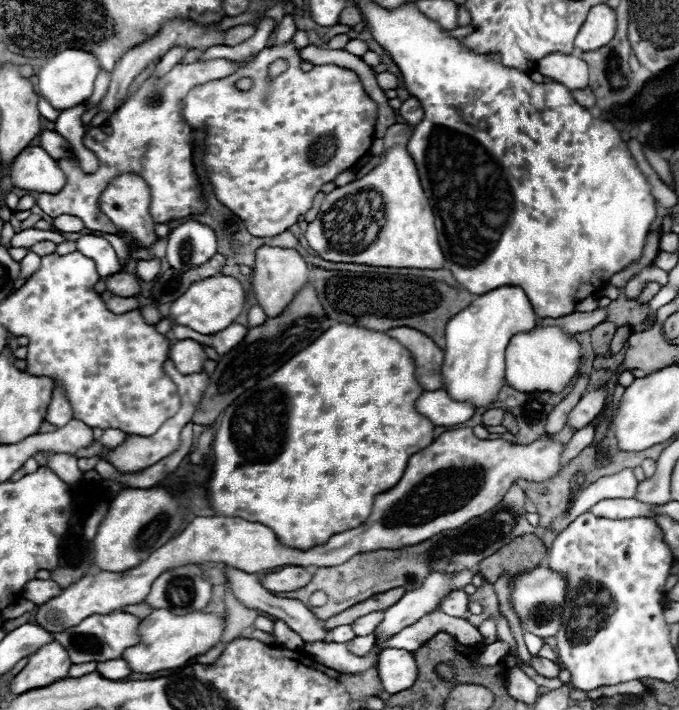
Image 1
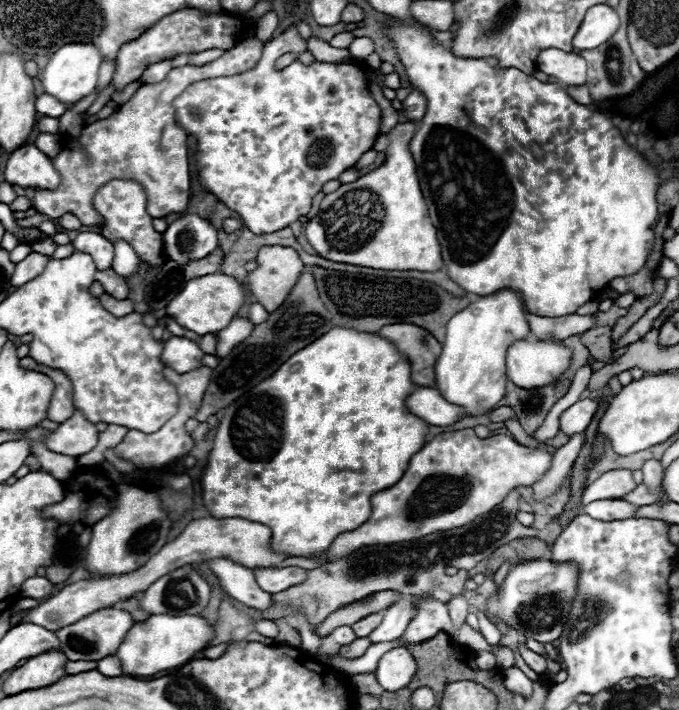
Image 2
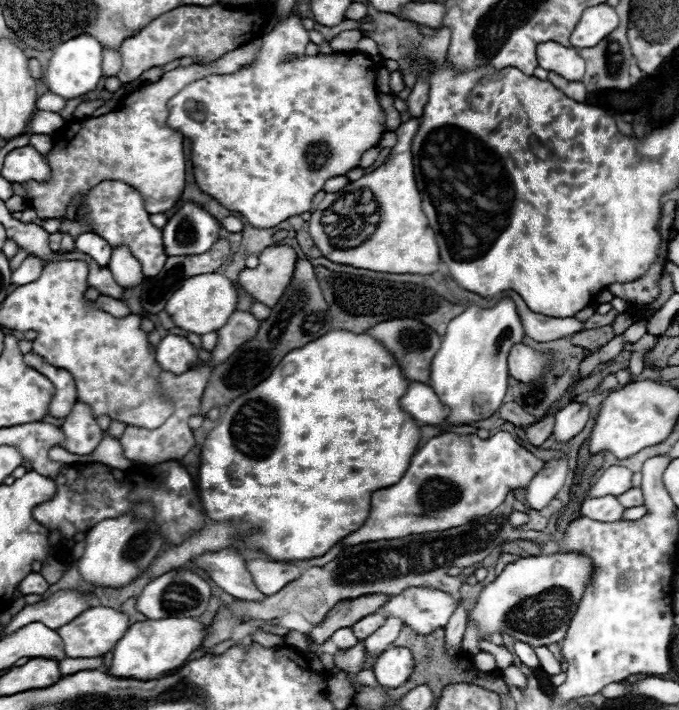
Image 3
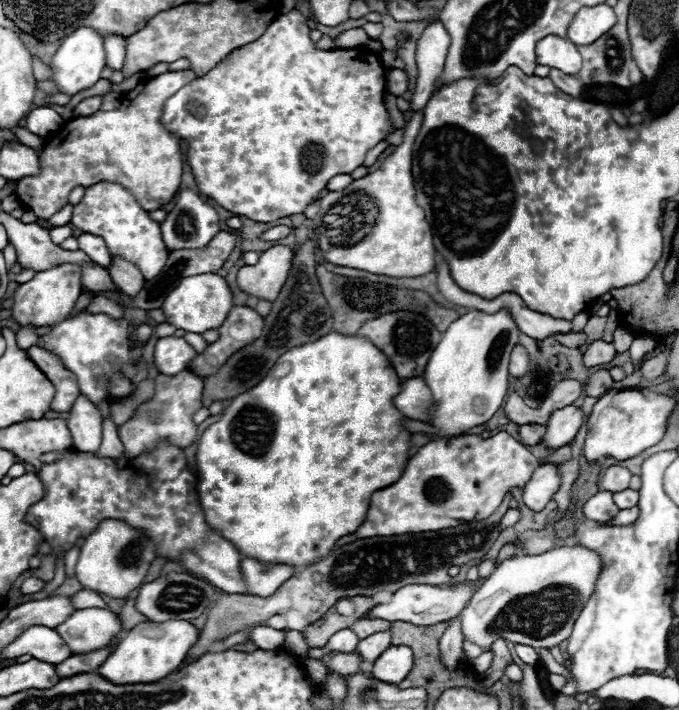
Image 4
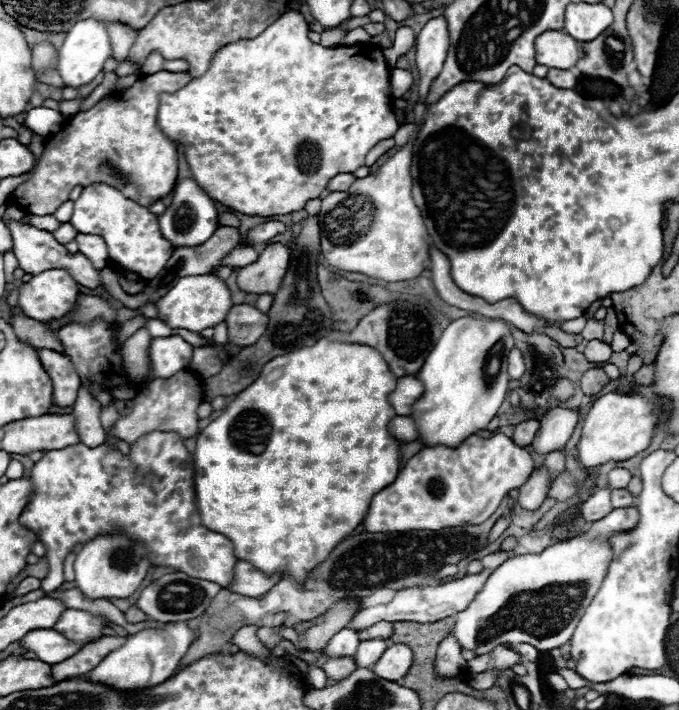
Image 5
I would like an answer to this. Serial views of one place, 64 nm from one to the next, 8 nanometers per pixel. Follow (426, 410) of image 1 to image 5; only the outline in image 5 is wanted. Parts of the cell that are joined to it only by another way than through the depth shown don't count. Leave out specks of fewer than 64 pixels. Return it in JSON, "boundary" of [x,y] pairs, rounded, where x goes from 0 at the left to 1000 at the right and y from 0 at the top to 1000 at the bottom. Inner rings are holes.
{"boundary":[[[595,530],[586,532],[586,544],[583,549],[571,558],[574,569],[580,572],[583,583],[589,586],[604,586],[607,583],[607,572],[616,561],[622,561],[624,555],[624,544],[622,538],[611,530]]]}

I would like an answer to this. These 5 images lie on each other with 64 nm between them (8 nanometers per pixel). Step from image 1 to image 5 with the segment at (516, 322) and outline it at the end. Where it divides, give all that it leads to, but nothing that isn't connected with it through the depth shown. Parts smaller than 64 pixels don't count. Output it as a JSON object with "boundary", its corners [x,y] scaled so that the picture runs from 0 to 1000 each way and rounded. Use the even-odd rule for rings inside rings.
{"boundary":[[[707,442],[683,445],[669,451],[648,473],[642,482],[639,493],[630,499],[622,521],[613,527],[616,535],[624,538],[627,552],[619,566],[610,569],[607,589],[616,600],[616,614],[619,620],[627,623],[627,628],[675,628],[683,623],[689,614],[695,614],[701,606],[713,606],[719,594],[730,586],[736,569],[742,566],[748,555],[748,499],[757,490],[757,473],[748,462],[748,454],[733,451],[733,448],[710,448]]]}

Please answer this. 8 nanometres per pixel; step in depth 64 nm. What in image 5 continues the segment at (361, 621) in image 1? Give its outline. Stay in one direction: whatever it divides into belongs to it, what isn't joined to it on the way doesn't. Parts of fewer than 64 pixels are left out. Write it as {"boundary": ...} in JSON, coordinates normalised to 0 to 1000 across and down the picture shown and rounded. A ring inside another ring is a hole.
{"boundary":[[[554,876],[539,887],[527,887],[530,901],[545,901],[545,899],[574,899],[577,896],[577,876]]]}

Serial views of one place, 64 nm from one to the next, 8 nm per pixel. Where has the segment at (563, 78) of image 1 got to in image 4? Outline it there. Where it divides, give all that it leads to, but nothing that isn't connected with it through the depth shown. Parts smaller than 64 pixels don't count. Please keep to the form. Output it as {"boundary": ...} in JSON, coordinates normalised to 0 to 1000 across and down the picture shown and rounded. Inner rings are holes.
{"boundary":[[[804,51],[789,62],[792,90],[819,96],[837,107],[845,107],[857,96],[857,82],[851,68],[839,56],[828,56],[822,51]]]}

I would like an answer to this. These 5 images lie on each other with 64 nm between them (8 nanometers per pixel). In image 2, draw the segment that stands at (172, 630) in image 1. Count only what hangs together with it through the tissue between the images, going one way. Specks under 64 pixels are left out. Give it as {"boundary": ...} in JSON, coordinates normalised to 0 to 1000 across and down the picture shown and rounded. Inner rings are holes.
{"boundary":[[[224,865],[212,876],[200,876],[194,887],[189,890],[186,901],[174,913],[171,924],[180,932],[183,949],[189,952],[224,952],[236,944],[250,944],[271,938],[283,924],[306,910],[306,904],[315,899],[312,879],[292,868],[292,865],[274,865],[274,868],[250,868],[250,865]]]}

